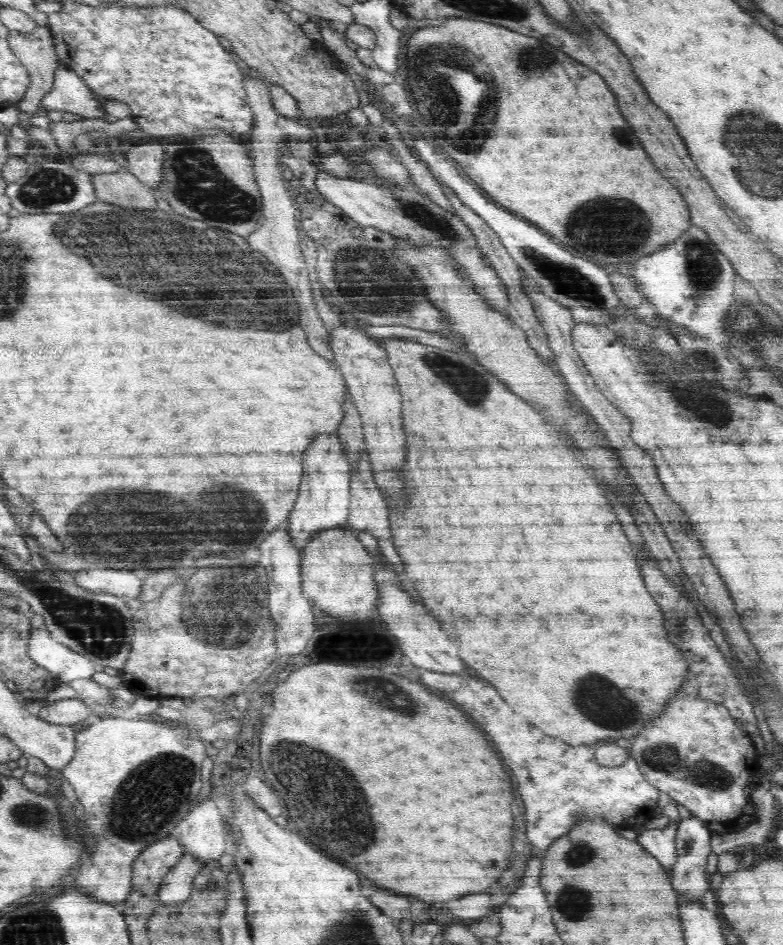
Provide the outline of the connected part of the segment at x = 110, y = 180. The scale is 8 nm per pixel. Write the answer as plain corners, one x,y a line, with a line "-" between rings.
122,169
115,173
96,175
93,185
97,198
122,208
154,210
158,206
157,194
137,176

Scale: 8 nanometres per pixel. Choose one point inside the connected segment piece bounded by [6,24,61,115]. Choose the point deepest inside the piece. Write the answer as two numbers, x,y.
35,50

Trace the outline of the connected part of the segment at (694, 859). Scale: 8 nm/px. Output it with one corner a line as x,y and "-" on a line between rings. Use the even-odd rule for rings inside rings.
697,817
682,819
679,823
678,840
676,840
677,858
668,872
670,886
676,893
679,904
699,902
700,898
711,889
707,873
708,855
711,853
711,834
707,825

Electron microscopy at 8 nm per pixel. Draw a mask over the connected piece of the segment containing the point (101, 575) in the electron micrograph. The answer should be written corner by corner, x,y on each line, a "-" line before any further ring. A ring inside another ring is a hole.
93,568
80,571
75,576
78,584
91,592
109,593
118,597
139,599
142,596
144,580
136,576
134,570
114,570
114,568

